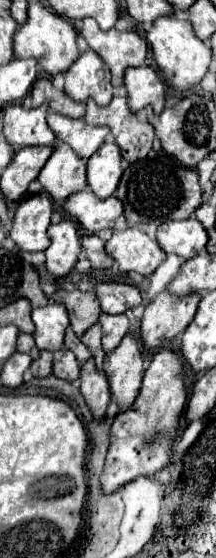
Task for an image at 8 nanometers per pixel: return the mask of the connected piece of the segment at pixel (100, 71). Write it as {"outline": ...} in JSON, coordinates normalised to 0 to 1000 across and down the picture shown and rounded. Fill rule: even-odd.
{"outline":[[[403,88],[301,131],[301,167],[347,181],[403,181],[431,174],[458,188],[495,188],[523,174],[514,131],[495,116]]]}

